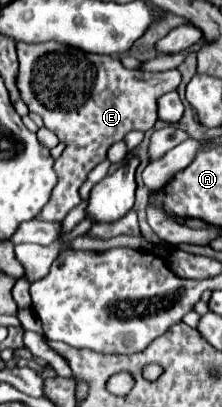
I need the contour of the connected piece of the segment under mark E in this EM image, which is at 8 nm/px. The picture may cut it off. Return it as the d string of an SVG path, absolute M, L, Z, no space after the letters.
M18 42L16 50L20 62L18 90L22 100L30 112L42 116L44 126L66 144L62 156L54 164L58 184L50 202L38 214L44 222L62 222L64 216L82 202L80 186L86 182L92 168L106 160L108 148L124 140L124 136L132 130L146 132L154 126L156 100L162 94L176 90L182 74L176 68L142 74L138 70L124 68L118 58L86 54L58 42Z

